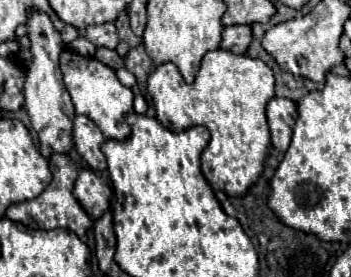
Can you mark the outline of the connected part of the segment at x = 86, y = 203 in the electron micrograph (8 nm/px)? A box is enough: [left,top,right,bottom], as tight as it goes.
[73,169,111,219]

